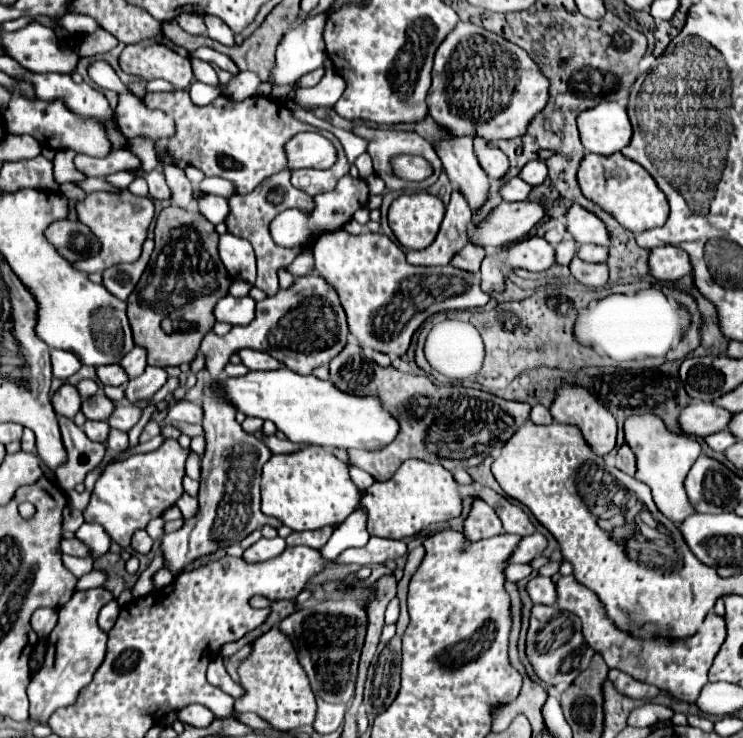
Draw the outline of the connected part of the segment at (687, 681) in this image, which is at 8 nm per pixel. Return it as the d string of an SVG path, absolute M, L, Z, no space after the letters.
M561 576L555 584L555 590L557 590L557 606L581 618L585 642L603 656L607 666L623 670L625 674L631 674L631 678L639 682L663 688L687 704L693 704L697 700L701 688L707 684L707 672L711 668L711 662L725 640L725 620L721 616L713 612L707 614L697 634L683 642L671 642L667 638L641 640L641 638L631 638L629 634L617 630L615 624L605 618L603 606L597 600L597 596L579 582L575 582L571 576Z

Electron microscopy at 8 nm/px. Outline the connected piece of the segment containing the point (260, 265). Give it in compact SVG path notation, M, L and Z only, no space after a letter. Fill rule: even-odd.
M273 174L273 176L265 178L247 196L231 196L229 198L231 214L225 218L227 232L231 232L233 236L239 236L239 238L245 238L245 240L251 242L251 246L255 250L255 256L257 256L257 282L255 282L255 286L261 288L267 296L273 296L279 290L279 284L277 284L277 268L289 266L295 260L295 256L299 254L299 250L275 246L275 242L273 242L273 238L269 234L269 222L279 212L283 212L279 208L285 208L287 210L287 204L289 204L289 208L297 208L301 200L313 200L313 198L307 196L307 194L303 194L303 192L299 192L297 188L293 188L291 182L289 182L289 176L287 178L281 178L281 174Z

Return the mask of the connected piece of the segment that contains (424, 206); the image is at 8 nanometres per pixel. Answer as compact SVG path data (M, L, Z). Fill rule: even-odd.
M403 194L389 206L389 226L407 250L427 248L443 220L445 206L431 194Z

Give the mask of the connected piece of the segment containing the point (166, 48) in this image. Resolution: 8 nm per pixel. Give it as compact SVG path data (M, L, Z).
M155 36L137 44L129 44L125 46L125 50L119 56L119 66L123 72L127 74L135 74L143 80L155 80L155 78L163 78L167 82L171 82L177 90L185 90L191 86L193 82L193 72L191 72L191 60L189 60L189 52L185 52L185 48L173 46L169 44L169 40L165 36Z

